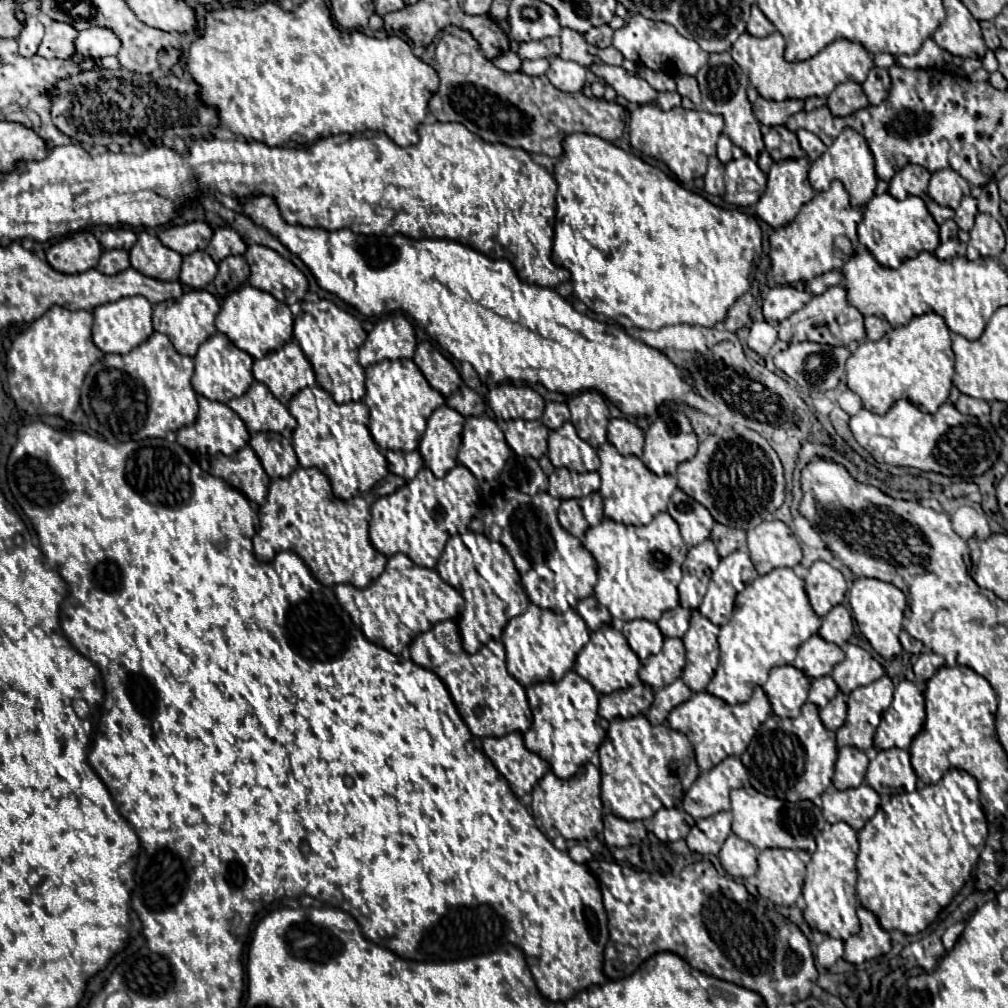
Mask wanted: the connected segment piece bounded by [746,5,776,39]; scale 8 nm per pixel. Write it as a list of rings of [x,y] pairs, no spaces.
[[[752,5],[752,17],[750,17],[750,21],[748,21],[746,31],[748,31],[750,35],[762,39],[762,37],[772,35],[772,33],[776,31],[776,27],[774,27],[766,17],[764,17],[764,13],[762,13],[756,5]]]

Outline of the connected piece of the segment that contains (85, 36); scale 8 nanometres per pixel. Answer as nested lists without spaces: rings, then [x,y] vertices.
[[[86,29],[78,33],[74,47],[82,57],[104,59],[118,53],[120,39],[110,29]]]

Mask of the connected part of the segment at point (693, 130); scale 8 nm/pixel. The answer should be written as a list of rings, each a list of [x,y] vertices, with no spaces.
[[[638,105],[630,115],[630,143],[636,151],[664,161],[680,183],[690,183],[696,177],[704,177],[708,157],[716,155],[716,143],[724,129],[724,119],[708,111],[670,109],[662,111],[656,105]]]

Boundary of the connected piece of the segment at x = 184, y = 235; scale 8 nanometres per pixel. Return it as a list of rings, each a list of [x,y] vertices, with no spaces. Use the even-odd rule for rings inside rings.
[[[190,221],[184,225],[172,225],[160,231],[160,241],[180,255],[194,253],[196,249],[206,249],[212,229],[204,221]]]

